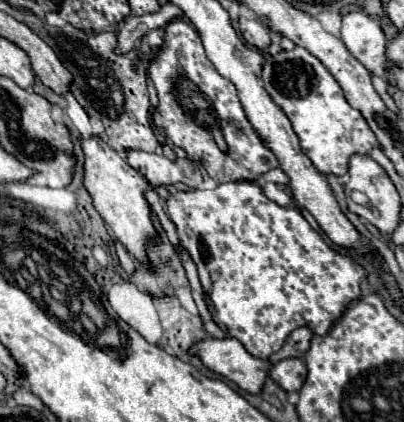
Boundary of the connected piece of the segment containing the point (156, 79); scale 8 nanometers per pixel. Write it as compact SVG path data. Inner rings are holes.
M176 18L164 26L164 42L150 62L148 74L158 92L158 106L152 110L154 128L172 146L182 148L188 158L200 162L214 182L224 184L234 180L258 180L268 170L280 166L278 158L268 148L264 138L254 130L254 126L250 126L250 120L246 118L246 112L242 110L242 104L236 96L236 86L216 72L216 68L204 54L200 36L186 20ZM178 80L192 82L206 96L206 100L210 102L210 112L214 114L218 128L222 130L222 136L226 140L226 150L218 150L218 144L214 142L210 130L206 130L206 126L198 126L198 122L194 122L194 116L182 110L182 104L176 96Z

